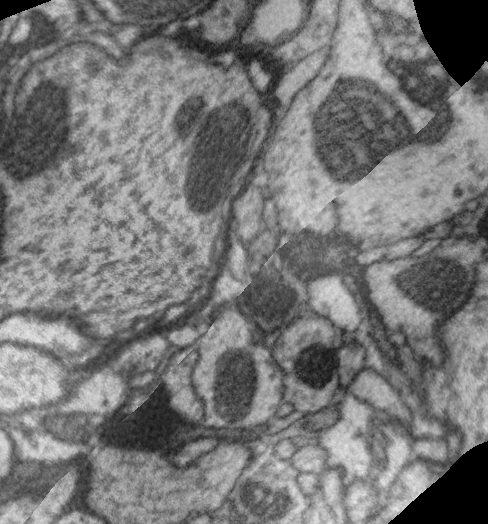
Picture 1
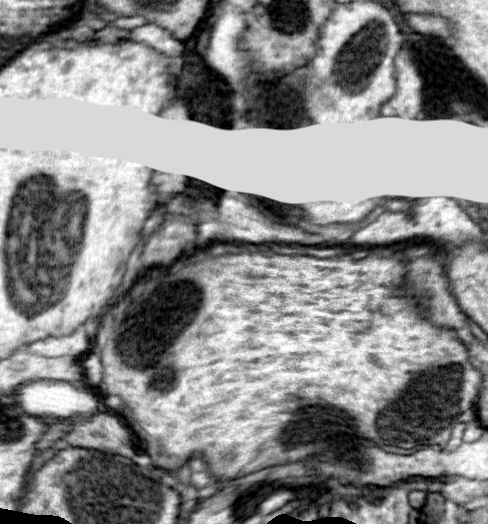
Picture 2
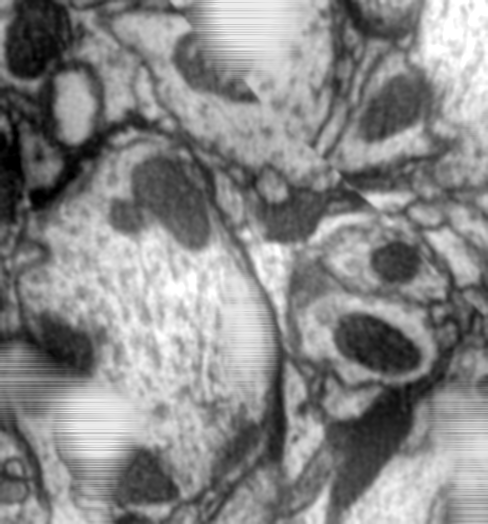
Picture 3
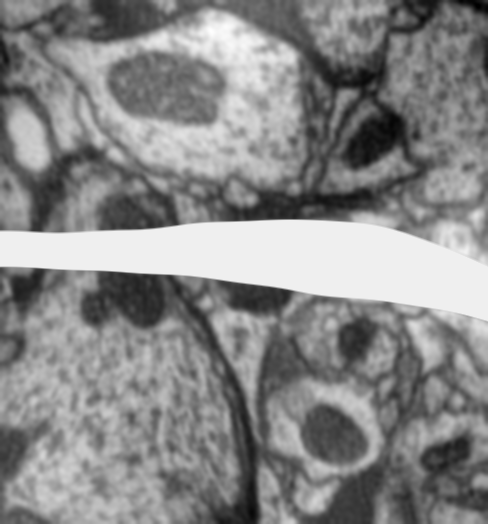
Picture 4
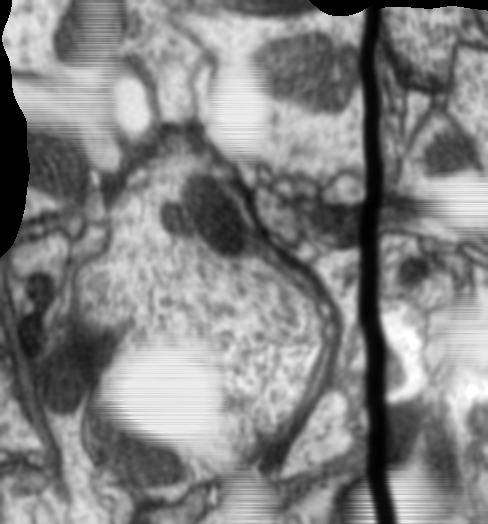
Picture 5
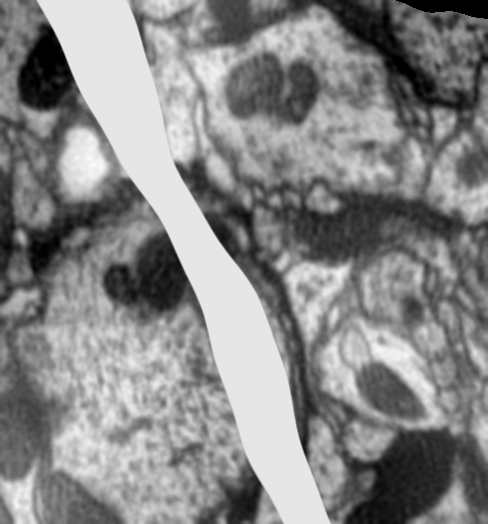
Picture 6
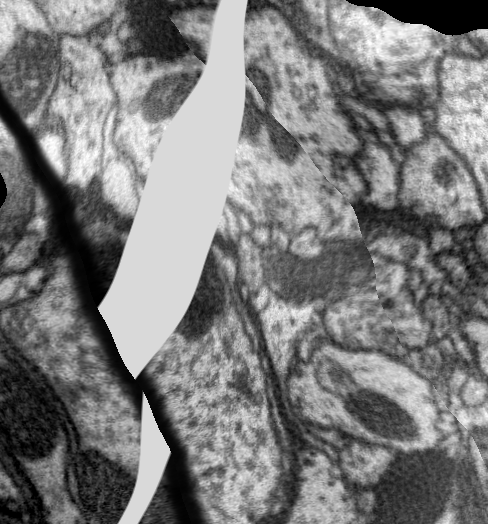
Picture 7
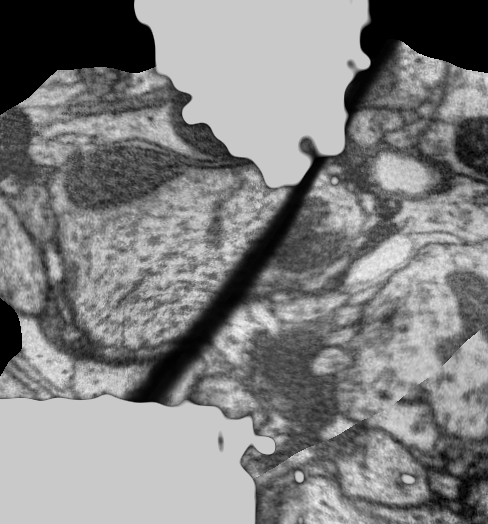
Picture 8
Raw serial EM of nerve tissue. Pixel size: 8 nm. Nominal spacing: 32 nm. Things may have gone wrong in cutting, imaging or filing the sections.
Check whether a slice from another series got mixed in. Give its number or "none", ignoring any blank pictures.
none

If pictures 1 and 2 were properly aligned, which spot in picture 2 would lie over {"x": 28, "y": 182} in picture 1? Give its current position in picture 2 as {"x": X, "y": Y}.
{"x": 351, "y": 406}

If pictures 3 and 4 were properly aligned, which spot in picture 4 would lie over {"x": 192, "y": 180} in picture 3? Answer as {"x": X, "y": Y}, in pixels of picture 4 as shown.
{"x": 151, "y": 211}

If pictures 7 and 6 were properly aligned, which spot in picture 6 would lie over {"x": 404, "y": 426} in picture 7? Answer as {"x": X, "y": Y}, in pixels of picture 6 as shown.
{"x": 406, "y": 402}

